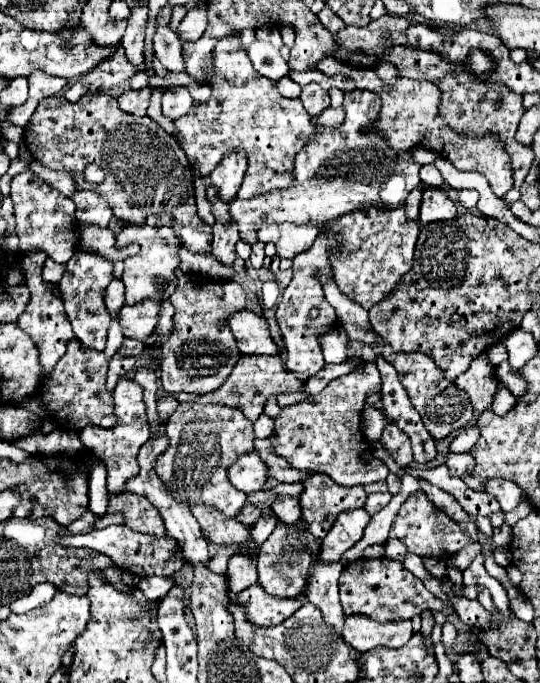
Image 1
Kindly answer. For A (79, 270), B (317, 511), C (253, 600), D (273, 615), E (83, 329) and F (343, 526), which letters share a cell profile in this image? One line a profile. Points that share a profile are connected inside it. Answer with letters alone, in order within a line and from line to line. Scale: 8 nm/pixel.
A E
B
C D
F

